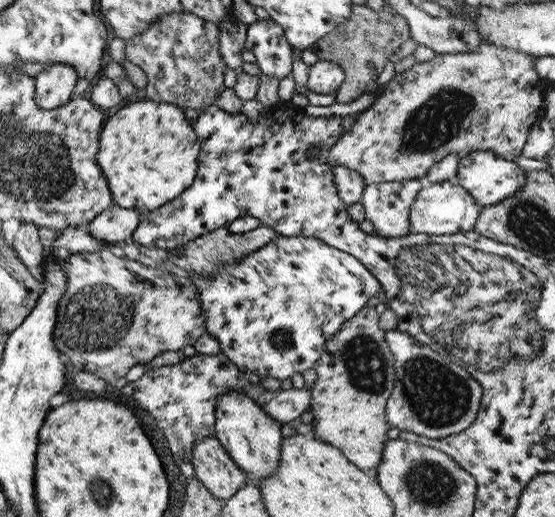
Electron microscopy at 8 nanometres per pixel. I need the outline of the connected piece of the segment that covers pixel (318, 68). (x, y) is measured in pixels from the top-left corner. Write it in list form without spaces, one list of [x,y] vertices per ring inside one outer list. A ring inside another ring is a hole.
[[[317,60],[307,71],[307,89],[320,94],[333,94],[343,82],[343,69],[333,61]]]

